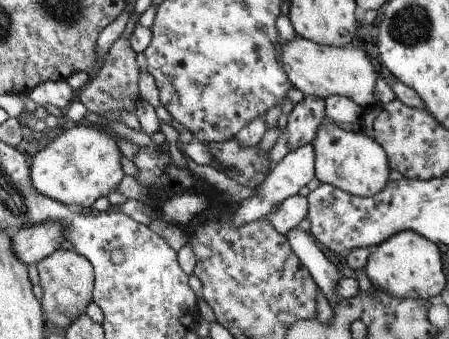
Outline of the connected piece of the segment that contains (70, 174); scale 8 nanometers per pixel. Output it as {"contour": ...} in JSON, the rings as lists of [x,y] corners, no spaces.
{"contour":[[[88,123],[62,125],[50,137],[46,148],[40,147],[32,162],[33,186],[37,192],[64,203],[67,206],[82,206],[85,211],[97,198],[115,192],[123,178],[121,158],[115,136],[108,129]]]}

